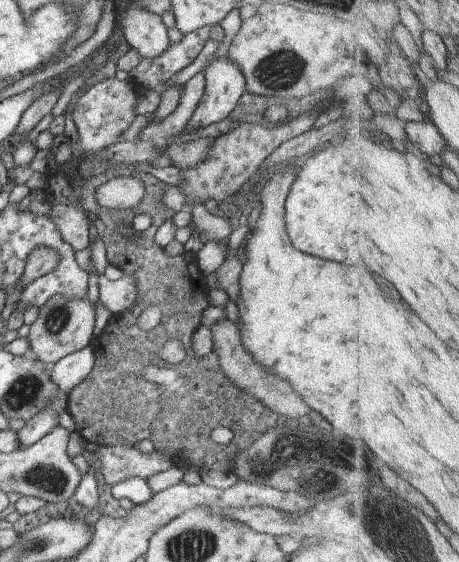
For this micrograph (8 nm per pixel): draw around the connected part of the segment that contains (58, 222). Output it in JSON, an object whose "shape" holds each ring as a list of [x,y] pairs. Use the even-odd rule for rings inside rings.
{"shape":[[[79,201],[77,207],[57,204],[50,207],[50,211],[48,211],[55,227],[59,229],[62,241],[67,243],[74,252],[87,247],[88,239],[90,239],[88,221],[86,221],[84,213],[80,211],[80,206]]]}

